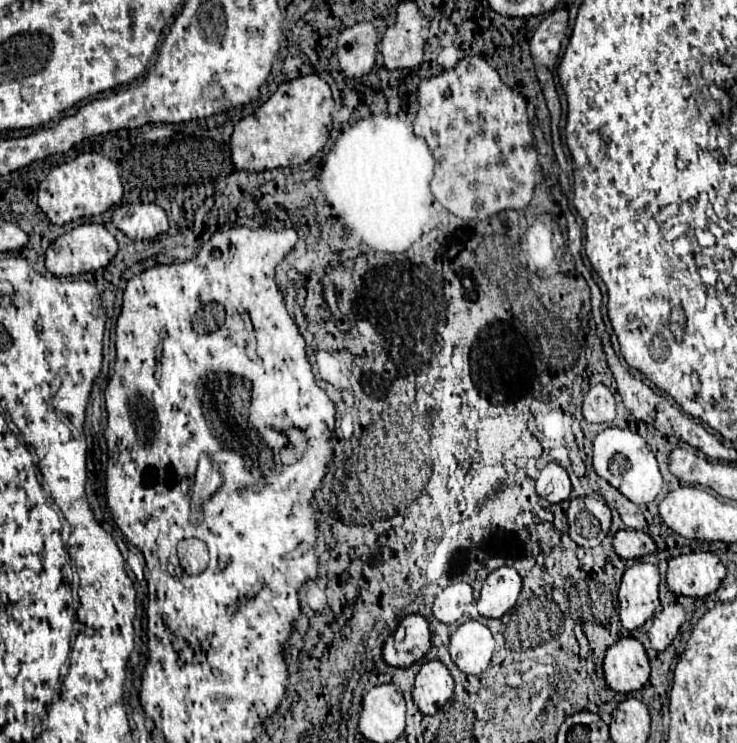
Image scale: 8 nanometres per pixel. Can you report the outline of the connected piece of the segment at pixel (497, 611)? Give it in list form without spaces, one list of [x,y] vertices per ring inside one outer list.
[[[499,567],[491,571],[481,587],[477,609],[483,617],[499,619],[517,601],[521,593],[521,577],[513,567]]]

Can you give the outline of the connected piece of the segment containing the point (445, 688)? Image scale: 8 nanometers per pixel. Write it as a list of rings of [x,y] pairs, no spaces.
[[[441,661],[423,663],[421,671],[415,677],[413,701],[425,715],[435,715],[439,707],[443,707],[455,689],[455,681],[449,669]]]

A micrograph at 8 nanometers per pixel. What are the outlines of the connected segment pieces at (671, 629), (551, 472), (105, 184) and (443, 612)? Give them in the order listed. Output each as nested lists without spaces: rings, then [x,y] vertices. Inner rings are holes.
[[[673,603],[659,611],[653,619],[653,625],[649,629],[649,641],[651,647],[657,651],[663,651],[671,645],[673,637],[679,633],[679,627],[685,621],[685,609],[679,603]]]
[[[547,463],[537,477],[537,493],[549,503],[561,503],[569,499],[571,481],[567,471],[557,463]]]
[[[83,153],[75,161],[52,167],[39,183],[39,207],[55,225],[105,213],[109,207],[121,203],[123,187],[117,167],[101,153]]]
[[[453,583],[443,593],[437,595],[433,603],[433,613],[443,623],[453,623],[463,617],[467,605],[473,601],[473,589],[469,583]]]

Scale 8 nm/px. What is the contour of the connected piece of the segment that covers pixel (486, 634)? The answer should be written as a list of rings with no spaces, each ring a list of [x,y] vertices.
[[[471,619],[451,633],[449,653],[463,673],[479,675],[489,667],[493,647],[495,639],[491,631],[483,623]]]

